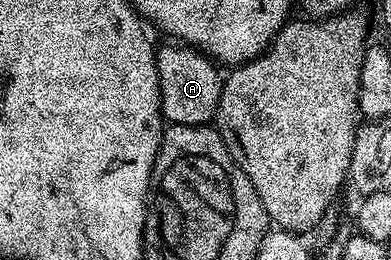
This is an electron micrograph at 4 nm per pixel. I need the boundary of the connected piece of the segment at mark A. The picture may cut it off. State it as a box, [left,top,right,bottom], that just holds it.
[156,41,224,127]

